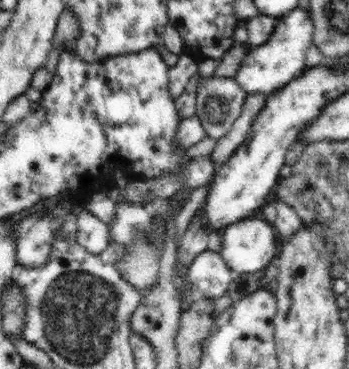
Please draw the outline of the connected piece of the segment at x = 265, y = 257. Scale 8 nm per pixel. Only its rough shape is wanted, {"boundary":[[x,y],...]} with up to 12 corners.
{"boundary":[[259,214],[223,229],[221,257],[238,275],[277,256]]}

